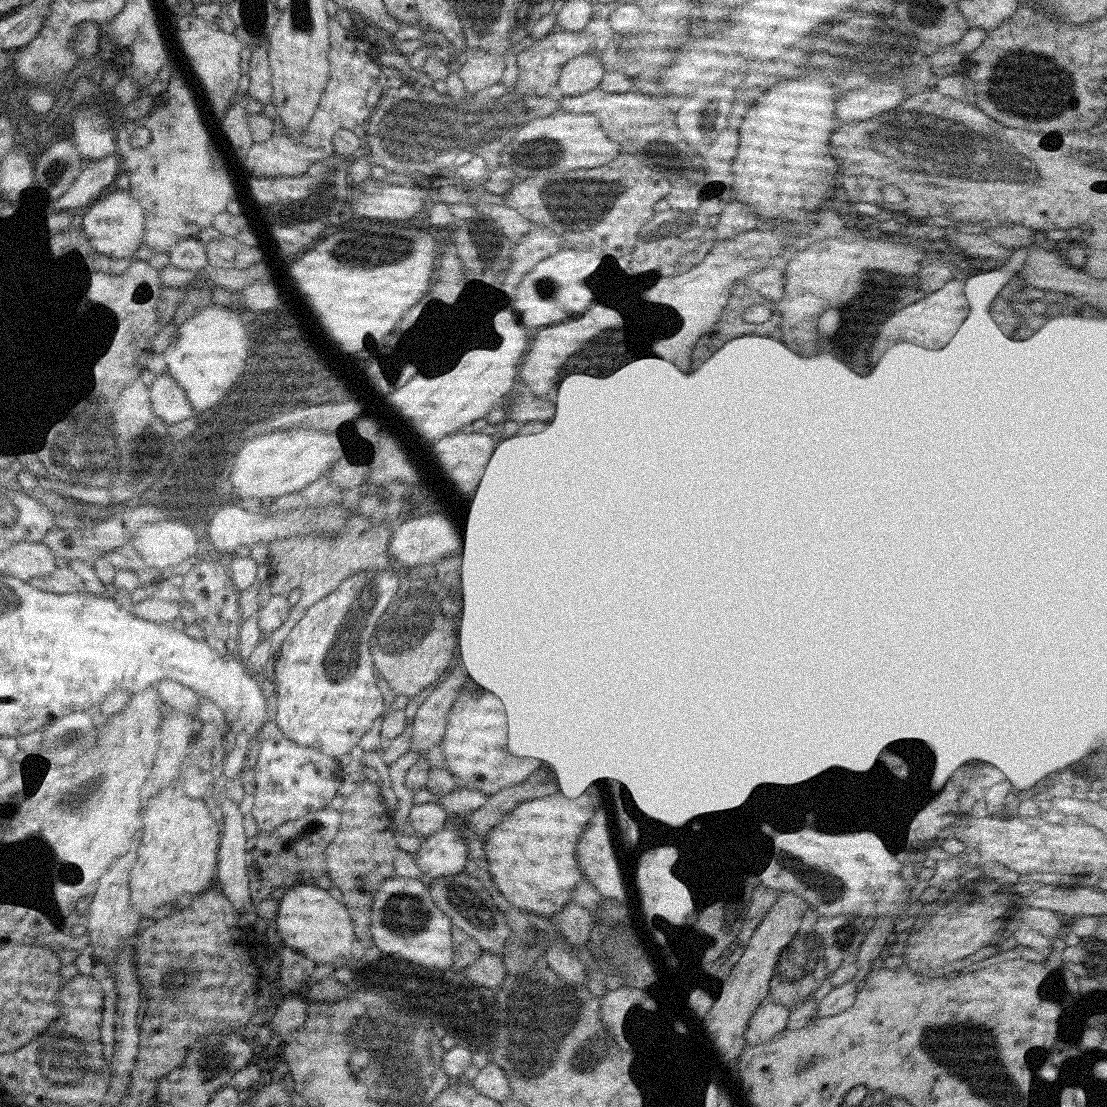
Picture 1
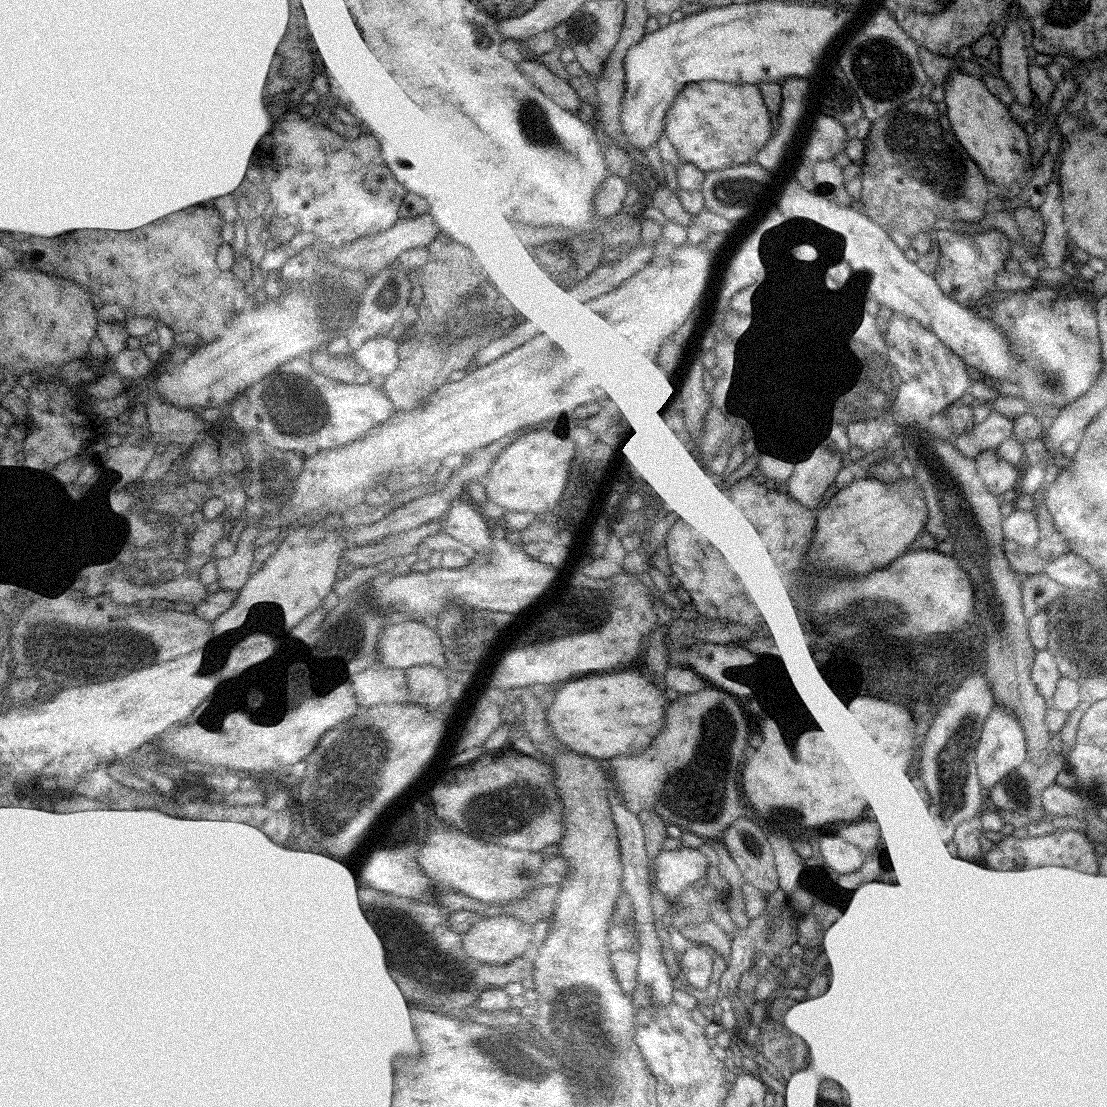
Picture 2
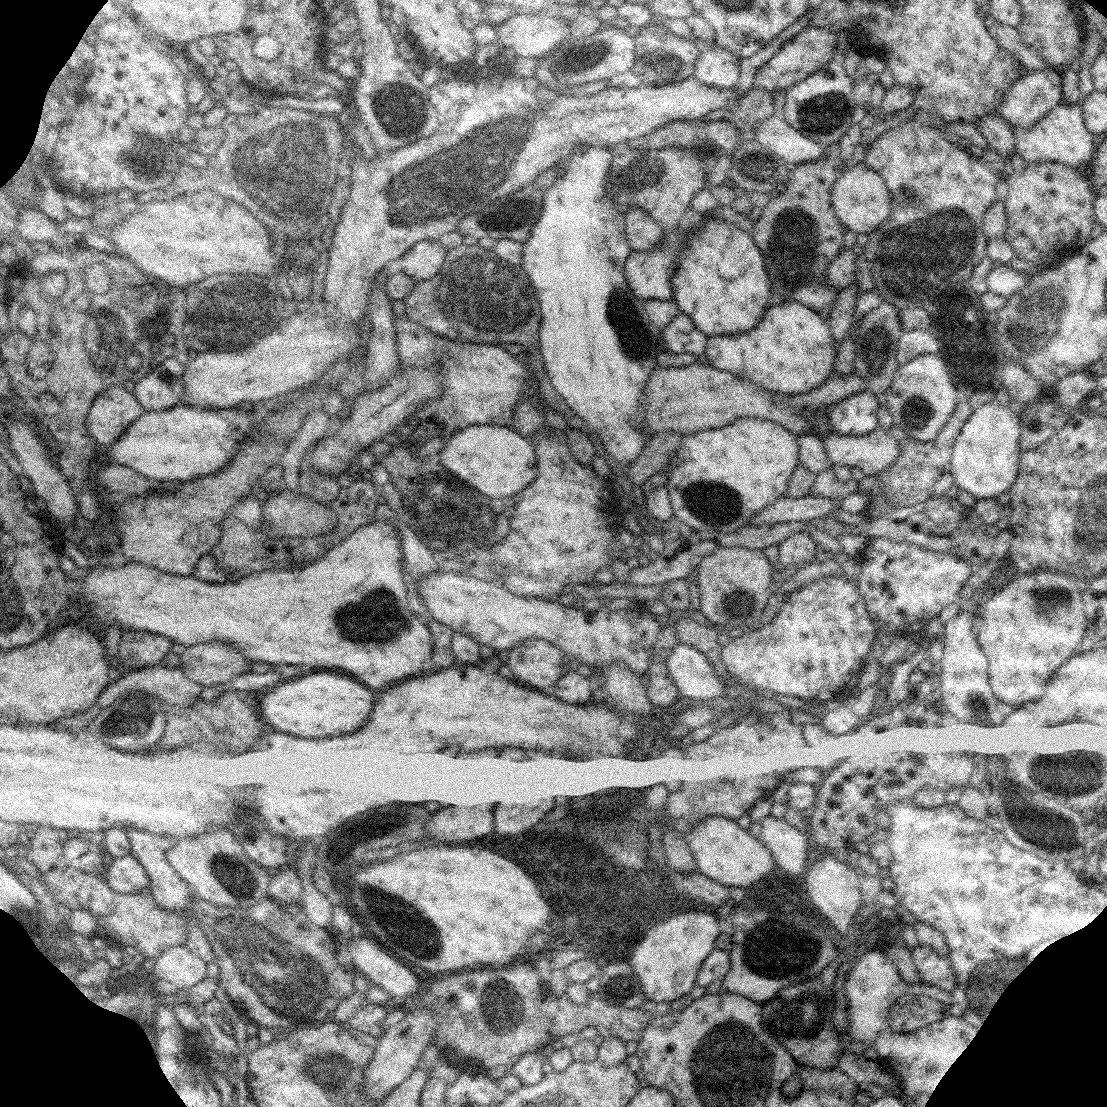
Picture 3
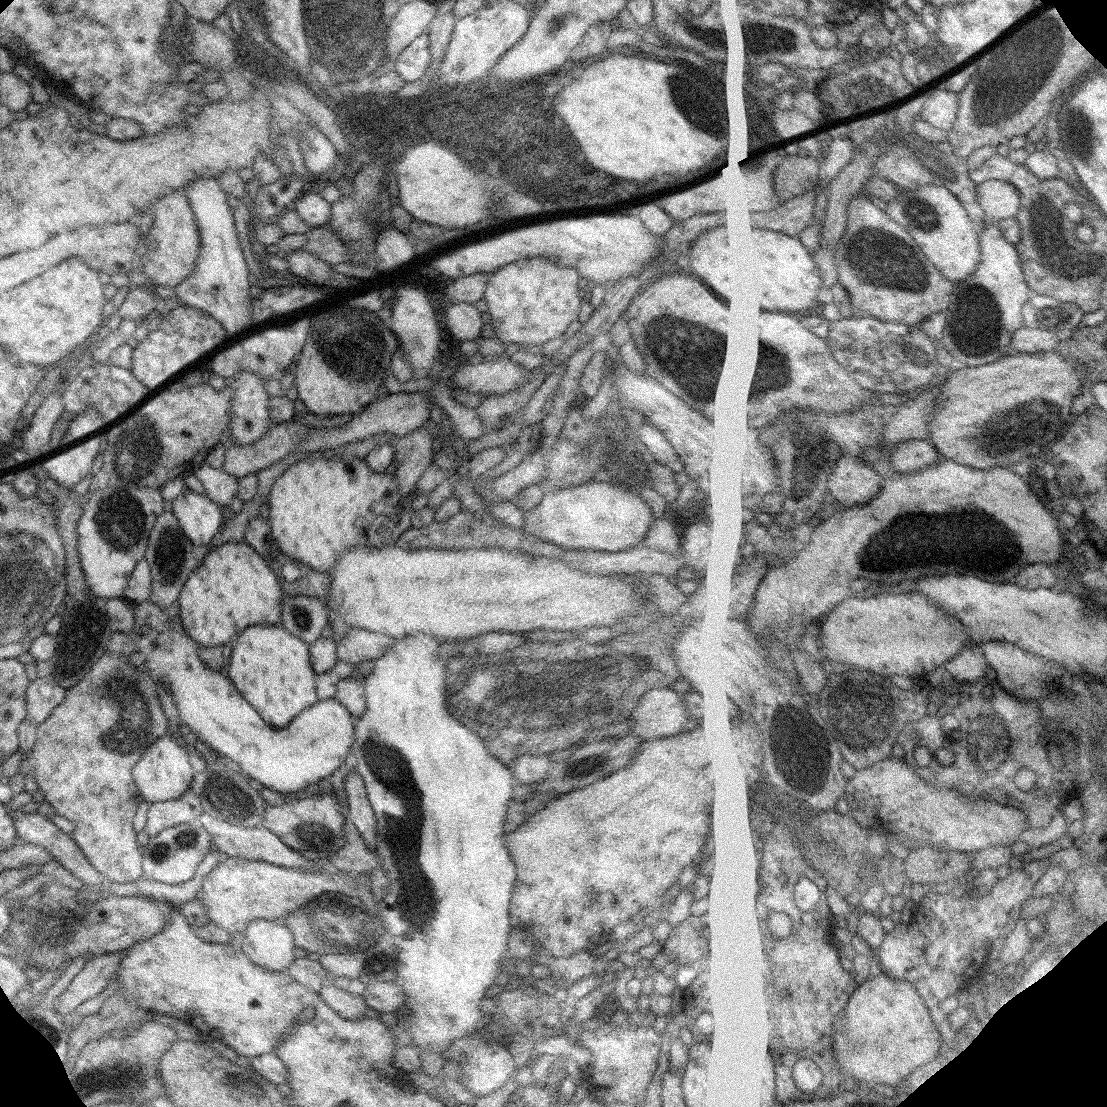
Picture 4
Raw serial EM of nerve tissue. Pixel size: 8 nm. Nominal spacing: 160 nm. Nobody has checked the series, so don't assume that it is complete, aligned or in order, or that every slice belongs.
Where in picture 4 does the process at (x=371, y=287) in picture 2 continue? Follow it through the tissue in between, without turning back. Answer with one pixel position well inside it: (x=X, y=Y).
(x=593, y=759)

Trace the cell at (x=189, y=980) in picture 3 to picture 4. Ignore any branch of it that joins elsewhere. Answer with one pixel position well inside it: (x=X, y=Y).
(x=938, y=109)

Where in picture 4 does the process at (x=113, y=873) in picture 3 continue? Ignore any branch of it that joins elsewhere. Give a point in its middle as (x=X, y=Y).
(x=997, y=197)

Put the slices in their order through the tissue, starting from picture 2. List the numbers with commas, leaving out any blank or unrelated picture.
2, 4, 1, 3

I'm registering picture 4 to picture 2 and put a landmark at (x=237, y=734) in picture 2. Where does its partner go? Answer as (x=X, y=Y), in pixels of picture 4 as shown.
(x=1044, y=542)

